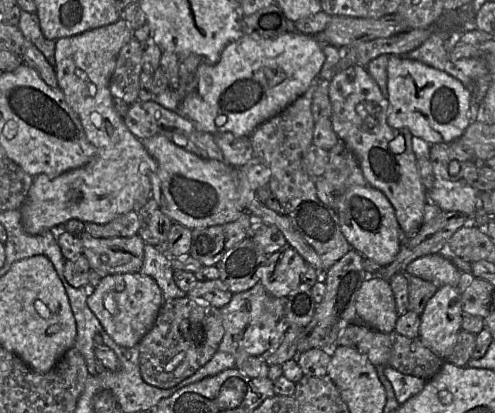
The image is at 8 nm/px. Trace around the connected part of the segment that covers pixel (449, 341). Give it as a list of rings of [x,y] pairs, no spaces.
[[[449,285],[438,288],[421,314],[419,338],[443,360],[456,345],[462,315],[461,288]]]

